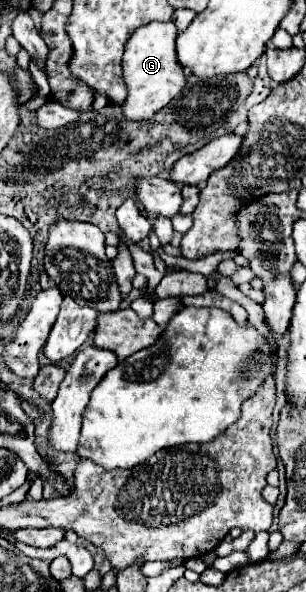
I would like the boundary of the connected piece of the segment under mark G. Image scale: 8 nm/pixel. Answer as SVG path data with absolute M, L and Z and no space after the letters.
M150 22L138 28L126 42L126 52L122 58L122 76L128 88L128 96L122 104L122 114L130 122L150 120L158 110L162 110L186 84L186 72L174 60L174 44L178 30L172 22Z

